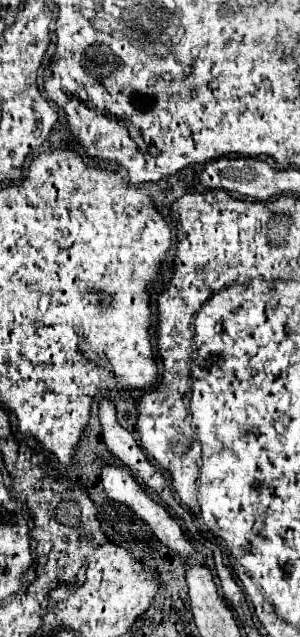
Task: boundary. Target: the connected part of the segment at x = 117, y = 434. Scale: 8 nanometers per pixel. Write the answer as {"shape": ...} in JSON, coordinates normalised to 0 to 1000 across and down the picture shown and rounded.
{"shape":[[[363,626],[330,630],[330,661],[343,670],[343,689],[370,714],[390,717],[417,733],[430,733],[497,768],[523,774],[543,771],[550,765],[543,743],[517,730],[503,730],[503,724],[483,717],[477,705],[457,699],[443,683],[397,667],[377,630]]]}

